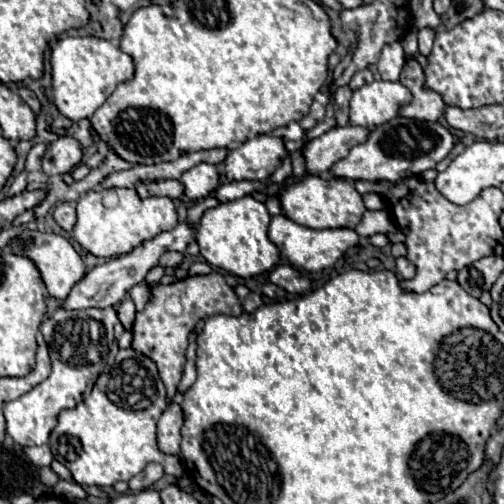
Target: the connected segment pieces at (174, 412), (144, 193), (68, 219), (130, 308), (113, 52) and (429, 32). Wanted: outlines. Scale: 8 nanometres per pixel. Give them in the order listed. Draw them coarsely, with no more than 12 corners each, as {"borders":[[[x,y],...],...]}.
{"borders":[[[172,402],[158,420],[158,448],[180,454],[182,408]],[[178,182],[138,184],[140,198],[170,196],[182,194]],[[62,202],[54,210],[54,220],[72,232],[76,208]],[[122,302],[116,312],[124,330],[130,330],[136,314],[132,302]],[[62,38],[50,54],[54,104],[78,122],[132,58],[104,38]],[[434,28],[418,30],[418,46],[424,56],[432,50]]]}

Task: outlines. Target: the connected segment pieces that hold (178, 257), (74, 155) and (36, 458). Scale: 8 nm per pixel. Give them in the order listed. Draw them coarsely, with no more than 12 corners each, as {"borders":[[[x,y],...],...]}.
{"borders":[[[166,252],[160,258],[160,266],[176,268],[184,262],[184,254]],[[72,136],[48,144],[42,170],[68,174],[82,162],[82,146]],[[48,444],[24,448],[24,454],[38,468],[54,460]]]}

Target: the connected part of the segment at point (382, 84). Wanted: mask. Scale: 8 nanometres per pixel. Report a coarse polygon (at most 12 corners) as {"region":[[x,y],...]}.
{"region":[[376,80],[352,94],[350,124],[394,120],[412,94],[402,82]]}

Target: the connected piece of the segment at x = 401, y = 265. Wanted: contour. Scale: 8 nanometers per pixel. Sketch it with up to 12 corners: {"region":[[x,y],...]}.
{"region":[[396,258],[396,272],[412,278],[416,266],[408,258]]}

